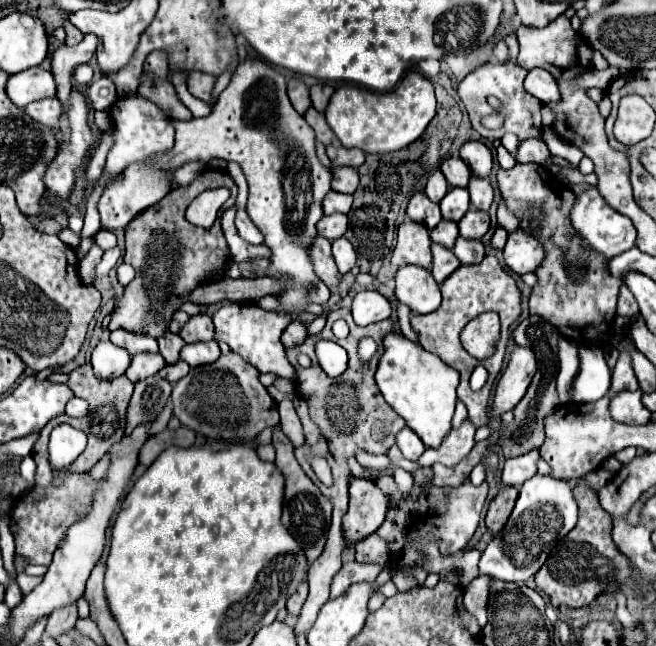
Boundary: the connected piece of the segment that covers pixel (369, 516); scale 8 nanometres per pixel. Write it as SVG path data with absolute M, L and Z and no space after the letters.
M350 479L350 509L342 519L346 545L374 533L386 517L388 497L370 479Z

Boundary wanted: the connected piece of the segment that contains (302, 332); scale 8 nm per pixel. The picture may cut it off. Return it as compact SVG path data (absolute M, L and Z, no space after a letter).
M296 319L296 321L292 321L292 323L284 329L280 341L282 341L282 345L284 345L286 349L290 349L290 347L296 347L296 345L304 343L304 339L306 339L306 325L302 325L302 323Z

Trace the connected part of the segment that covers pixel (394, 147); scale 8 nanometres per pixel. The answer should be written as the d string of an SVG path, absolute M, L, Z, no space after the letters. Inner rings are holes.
M410 71L400 81L398 95L396 89L390 93L374 93L360 85L338 87L328 103L326 121L340 139L340 143L348 149L356 147L362 149L364 153L392 153L414 143L428 127L434 113L436 113L436 99L432 83L422 73Z

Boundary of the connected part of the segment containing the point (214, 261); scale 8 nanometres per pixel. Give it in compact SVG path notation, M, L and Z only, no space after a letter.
M204 167L200 175L188 187L170 189L170 193L156 205L142 211L126 227L126 253L124 261L136 269L136 277L124 289L118 307L110 313L110 331L126 329L132 333L144 333L158 339L168 331L168 323L176 309L182 307L182 297L194 291L198 285L210 281L212 275L224 271L230 251L220 229L220 221L210 229L200 229L186 221L184 211L190 201L206 189L216 189L226 185L230 193L230 205L236 199L236 183L220 169Z

